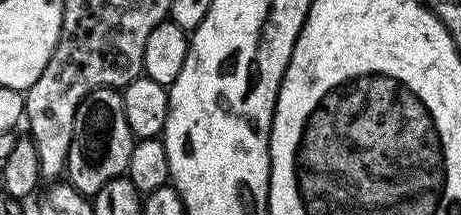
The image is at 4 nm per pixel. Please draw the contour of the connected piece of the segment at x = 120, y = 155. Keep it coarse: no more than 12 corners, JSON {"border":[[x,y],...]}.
{"border":[[120,92],[75,111],[68,184],[93,198],[126,176],[135,138]]}

